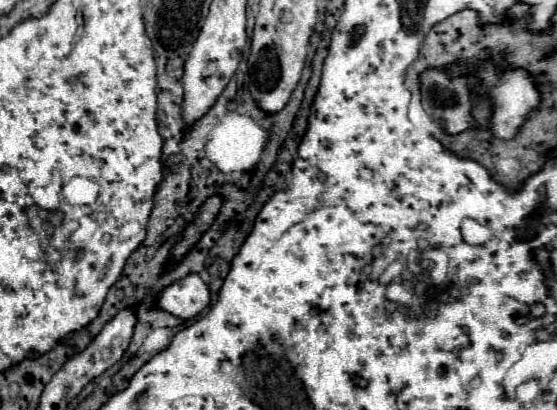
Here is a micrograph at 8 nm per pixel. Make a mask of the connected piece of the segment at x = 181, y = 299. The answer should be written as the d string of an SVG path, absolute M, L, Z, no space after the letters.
M196 273L172 283L158 295L158 307L180 319L196 317L200 311L208 307L208 303L210 303L208 285Z

